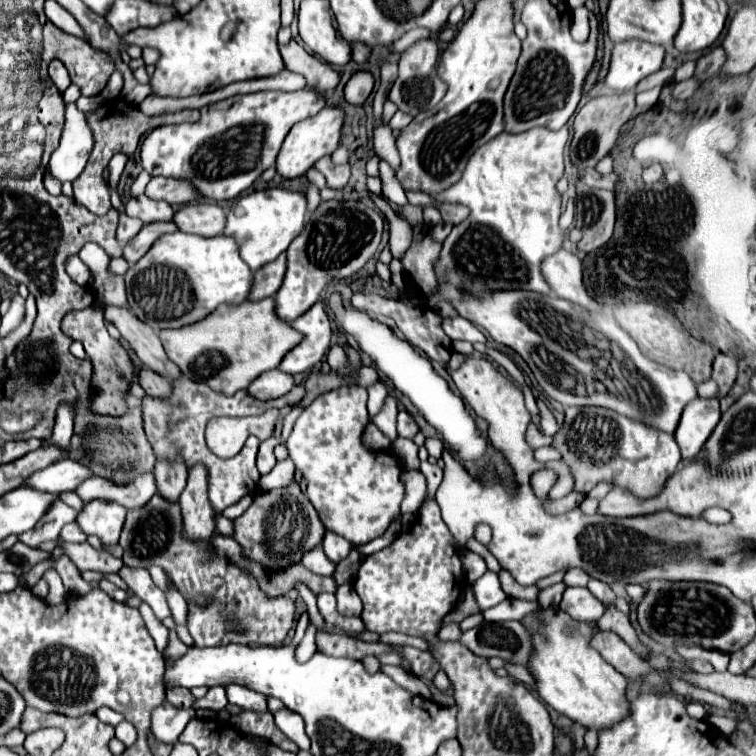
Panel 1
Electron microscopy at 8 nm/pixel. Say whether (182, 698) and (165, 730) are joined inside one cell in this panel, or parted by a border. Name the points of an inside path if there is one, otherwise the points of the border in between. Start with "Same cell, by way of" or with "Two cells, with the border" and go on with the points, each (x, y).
Two cells, with the border (165, 699), (169, 700), (175, 707), (179, 709), (194, 709)

